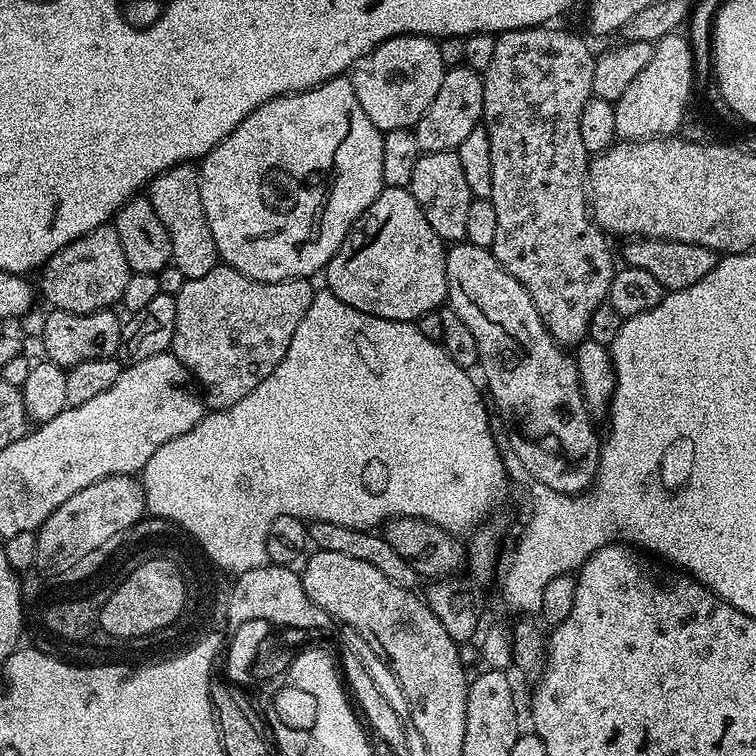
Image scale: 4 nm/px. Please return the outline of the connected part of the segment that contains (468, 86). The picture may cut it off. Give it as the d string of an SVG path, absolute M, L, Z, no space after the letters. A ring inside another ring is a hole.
M452 66L447 69L442 78L442 86L438 86L438 94L434 94L434 102L430 102L430 110L422 114L416 123L415 133L421 153L425 152L450 152L459 148L462 138L474 130L474 126L481 123L484 115L484 77L473 68L467 66Z

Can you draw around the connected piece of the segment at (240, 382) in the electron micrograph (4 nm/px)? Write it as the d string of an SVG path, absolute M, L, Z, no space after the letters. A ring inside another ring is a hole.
M223 262L217 263L210 274L202 274L202 278L185 280L182 290L178 290L175 296L176 321L170 351L178 358L178 362L182 362L198 388L200 383L199 391L209 409L223 410L242 402L242 398L246 398L246 394L250 394L254 386L265 380L276 369L278 362L286 358L286 350L290 350L290 338L294 338L298 322L302 322L302 318L306 318L306 310L310 310L314 295L312 283L308 278L273 284L258 282L246 278L246 274Z

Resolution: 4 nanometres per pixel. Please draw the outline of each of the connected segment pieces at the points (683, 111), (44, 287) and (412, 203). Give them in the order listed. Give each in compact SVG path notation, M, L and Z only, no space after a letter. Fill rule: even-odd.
M675 31L655 41L646 70L642 70L642 74L638 74L638 78L626 86L626 94L614 102L614 130L621 141L676 136L683 126L689 115L687 104L694 85L694 61L691 43L680 35L679 31Z
M109 222L90 230L82 238L70 242L44 264L38 288L52 308L61 308L74 314L102 312L119 305L124 298L130 269L122 242L118 242L115 223Z
M386 186L364 211L364 215L356 221L356 225L328 264L326 288L342 298L346 306L354 306L354 310L362 310L366 314L387 320L416 322L422 314L437 311L447 301L447 257L445 241L438 234L434 234L434 226L426 222L426 214L422 214L422 206L418 206L411 191L408 188Z

